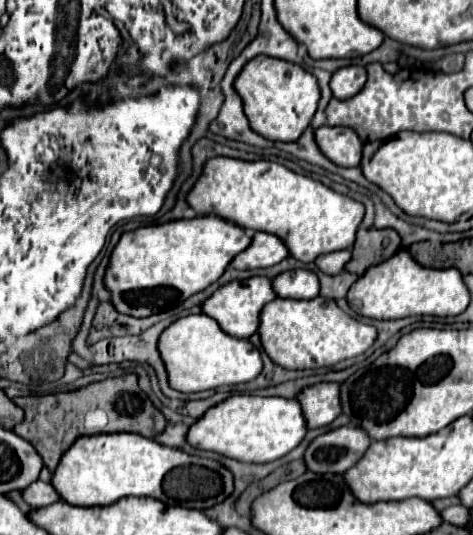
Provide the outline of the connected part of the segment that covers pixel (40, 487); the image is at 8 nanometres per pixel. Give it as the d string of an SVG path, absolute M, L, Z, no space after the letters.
M35 480L33 484L29 484L29 488L21 490L21 496L23 500L33 506L33 508L41 508L41 506L49 506L53 502L59 502L59 494L53 490L51 484L47 482L41 482L41 480Z

